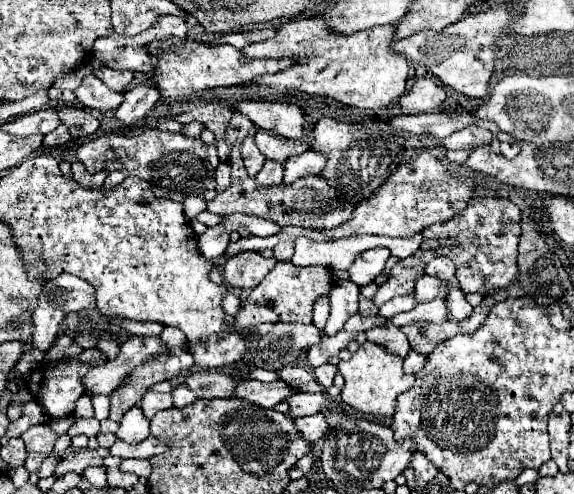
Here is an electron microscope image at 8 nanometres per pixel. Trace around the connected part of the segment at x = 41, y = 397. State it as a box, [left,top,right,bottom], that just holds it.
[26,359,104,419]

